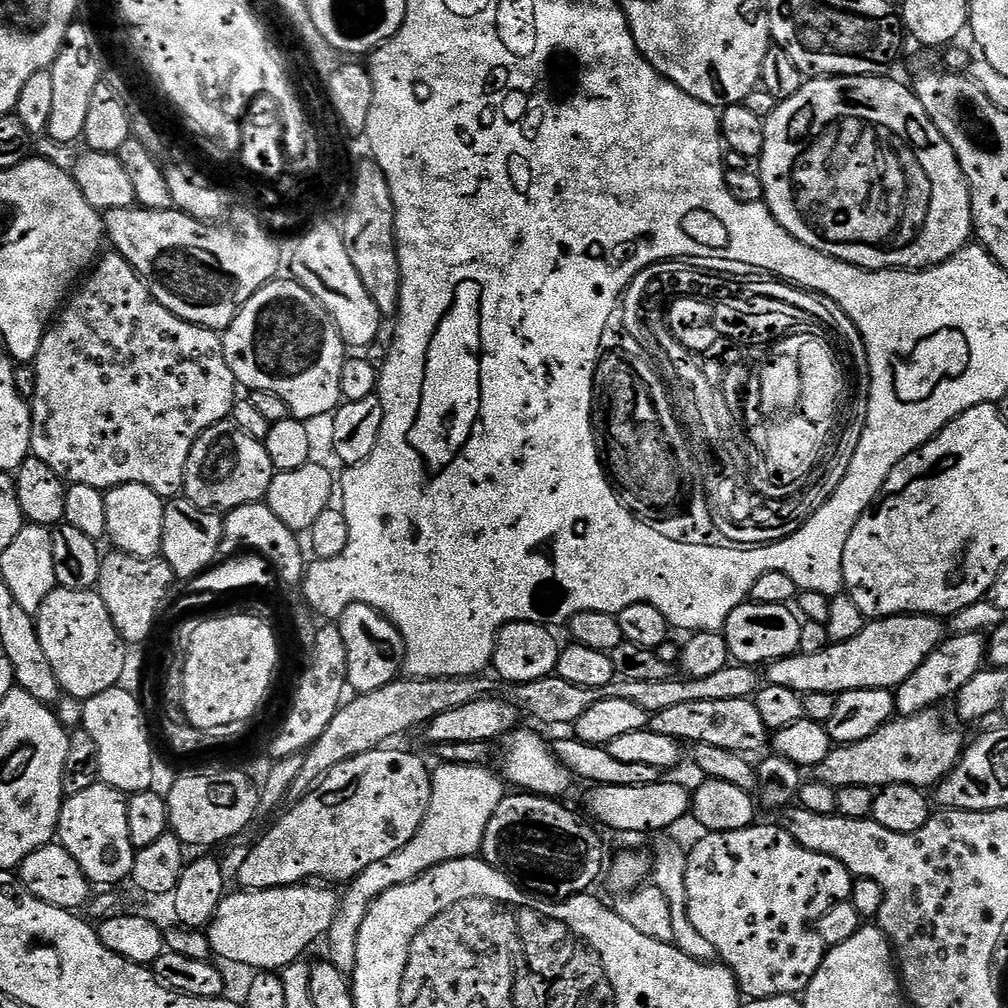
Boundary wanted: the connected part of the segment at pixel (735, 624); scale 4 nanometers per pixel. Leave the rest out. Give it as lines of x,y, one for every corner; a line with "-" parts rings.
745,602
732,611
730,618
726,618
722,635
728,647
729,657
735,663
767,666
774,660
799,653
798,638
802,634
801,623
801,617
789,605
770,606

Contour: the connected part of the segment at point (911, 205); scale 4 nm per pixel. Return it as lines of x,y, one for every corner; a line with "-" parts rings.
817,76
809,79
790,98
777,103
774,114
764,121
764,145
758,158
758,175
764,187
763,203
774,214
774,218
798,242
818,250
822,254
832,256
847,264
859,268
867,268
869,272
885,270
919,270
932,268
936,264
946,262
958,250
968,247
974,236
972,226
972,195
968,189
968,180
962,174
962,166
946,138
930,122
926,110
922,110
922,102
918,102
915,91
896,80
888,80
883,76

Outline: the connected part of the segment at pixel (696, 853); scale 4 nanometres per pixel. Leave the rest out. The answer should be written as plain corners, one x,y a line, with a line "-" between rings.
757,822
751,828
729,832
705,831
693,848
687,849
686,894
690,921
714,946
719,963
734,974
748,1000
804,994
822,966
826,949
815,924
822,914
852,894
852,873
826,854
806,850
779,823

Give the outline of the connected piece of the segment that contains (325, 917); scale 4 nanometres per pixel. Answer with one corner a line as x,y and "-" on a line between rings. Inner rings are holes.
305,882
285,888
229,891
206,928
213,953
251,970
285,969
299,961
319,936
327,937
340,909
341,893
332,888
335,887

